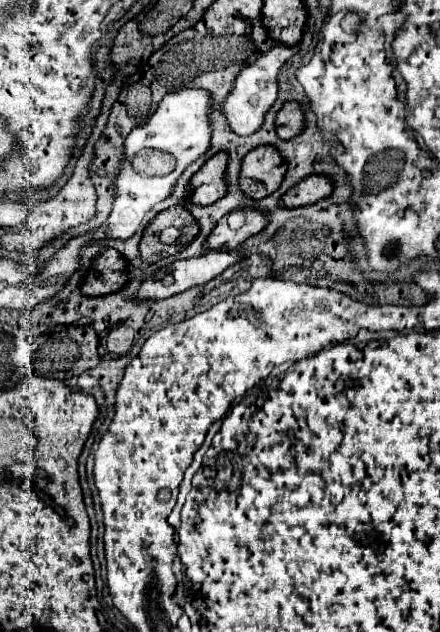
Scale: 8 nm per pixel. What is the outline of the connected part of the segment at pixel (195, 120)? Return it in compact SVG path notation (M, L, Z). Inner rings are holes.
M180 89L174 93L166 93L160 101L158 109L148 117L148 123L138 123L124 141L126 159L122 167L130 167L128 159L144 149L160 149L168 151L176 157L176 169L164 177L156 177L156 187L160 191L160 197L168 197L172 191L172 185L176 177L202 153L210 147L210 123L208 123L208 107L210 107L210 95L204 89Z

